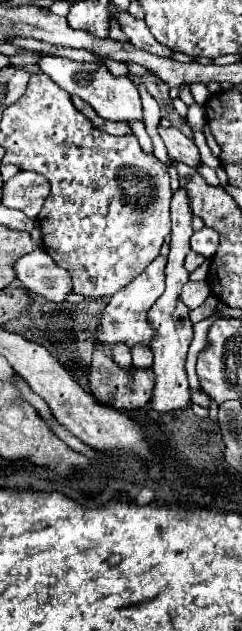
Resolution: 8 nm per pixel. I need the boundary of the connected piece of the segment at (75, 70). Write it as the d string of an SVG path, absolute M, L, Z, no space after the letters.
M43 57L39 63L39 69L43 73L47 73L69 95L79 95L95 109L99 117L107 121L125 121L125 123L132 120L144 121L137 85L127 76L115 77L115 75L111 75L105 65L77 63L77 61L63 59L63 57Z

